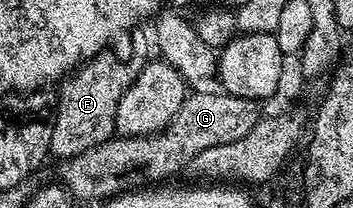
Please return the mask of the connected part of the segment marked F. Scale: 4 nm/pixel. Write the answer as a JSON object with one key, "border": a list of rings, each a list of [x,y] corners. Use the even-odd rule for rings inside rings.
{"border":[[[132,45],[127,58],[119,66],[109,66],[92,78],[65,84],[58,91],[58,109],[54,111],[51,124],[51,154],[57,156],[56,159],[72,158],[81,152],[89,152],[89,148],[97,148],[99,144],[116,137],[115,121],[121,98],[129,87],[138,84],[149,74],[147,50],[139,45]]]}

